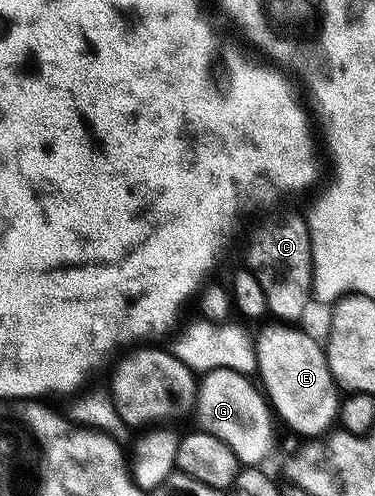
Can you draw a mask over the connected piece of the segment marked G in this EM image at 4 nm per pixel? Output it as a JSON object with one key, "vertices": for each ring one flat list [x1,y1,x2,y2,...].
{"vertices":[[235,370,204,372,197,385,197,400,193,410,194,424,207,425,204,433,217,435,217,439,221,439,231,448,233,455,237,455,243,467,262,466,262,461,270,455,275,445,273,411,260,386,251,380,248,374]]}

